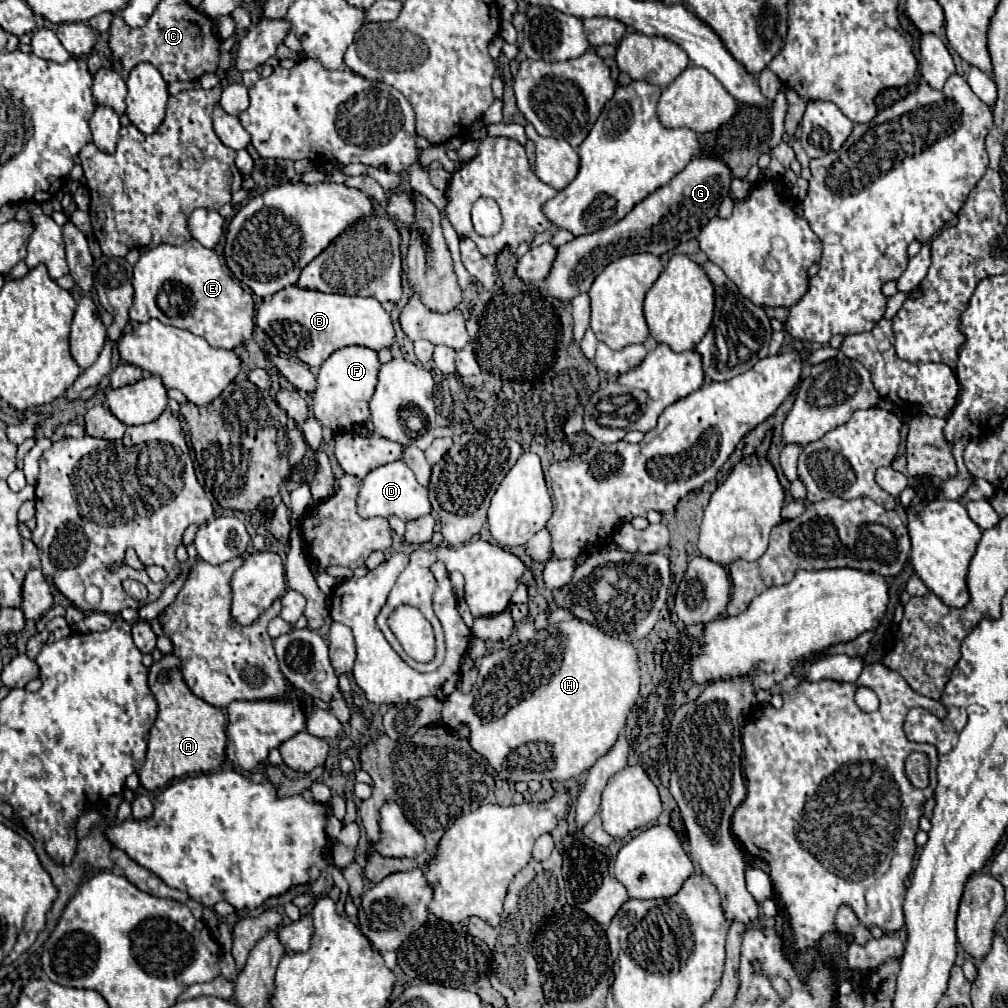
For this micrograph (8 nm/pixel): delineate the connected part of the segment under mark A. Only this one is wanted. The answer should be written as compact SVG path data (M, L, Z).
M163 655L149 669L149 689L153 691L159 713L149 733L149 749L139 769L141 785L147 791L159 791L175 779L213 771L225 761L225 715L221 709L195 697L181 677L181 663L173 655Z

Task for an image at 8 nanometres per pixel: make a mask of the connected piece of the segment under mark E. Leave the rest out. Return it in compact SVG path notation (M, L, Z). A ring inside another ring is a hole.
M187 241L181 247L157 245L139 257L133 267L133 307L129 309L129 319L135 323L145 323L147 319L159 319L165 325L173 325L203 337L211 347L233 351L247 345L253 333L253 297L239 285L239 281L229 273L227 265L221 263L215 251L201 247L197 241ZM165 283L177 283L179 291L187 297L185 311L179 305L171 305L167 311L157 303L157 297Z

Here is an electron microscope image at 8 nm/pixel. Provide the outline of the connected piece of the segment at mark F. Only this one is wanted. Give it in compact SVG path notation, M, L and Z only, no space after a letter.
M351 345L331 353L319 369L317 391L313 393L315 419L333 433L351 431L369 419L369 397L377 385L379 357L373 349L363 345Z

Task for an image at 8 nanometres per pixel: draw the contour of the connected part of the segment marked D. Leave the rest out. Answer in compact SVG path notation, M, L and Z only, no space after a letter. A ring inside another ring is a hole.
M391 461L377 469L373 469L361 483L357 495L357 513L363 519L371 517L399 517L401 521L413 521L427 513L431 513L431 505L427 499L427 491L423 485L417 483L413 471L403 461Z

